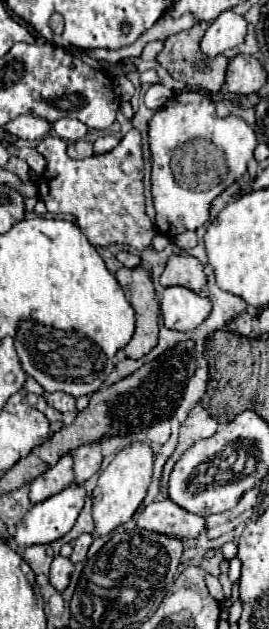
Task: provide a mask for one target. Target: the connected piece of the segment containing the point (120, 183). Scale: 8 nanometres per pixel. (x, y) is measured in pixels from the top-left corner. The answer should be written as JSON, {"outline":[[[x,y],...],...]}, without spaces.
{"outline":[[[129,130],[113,150],[105,154],[93,154],[83,160],[69,158],[61,138],[47,136],[39,142],[37,150],[47,160],[47,168],[37,182],[39,196],[45,202],[47,212],[73,216],[89,244],[95,248],[127,244],[137,250],[145,250],[151,246],[157,228],[145,214],[143,152],[139,130]]]}

